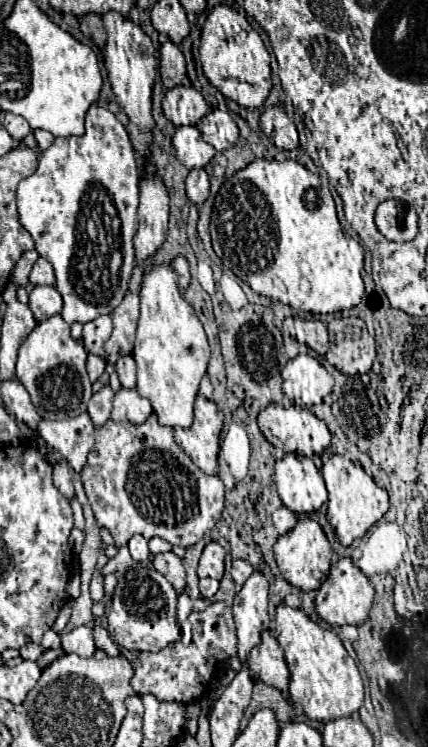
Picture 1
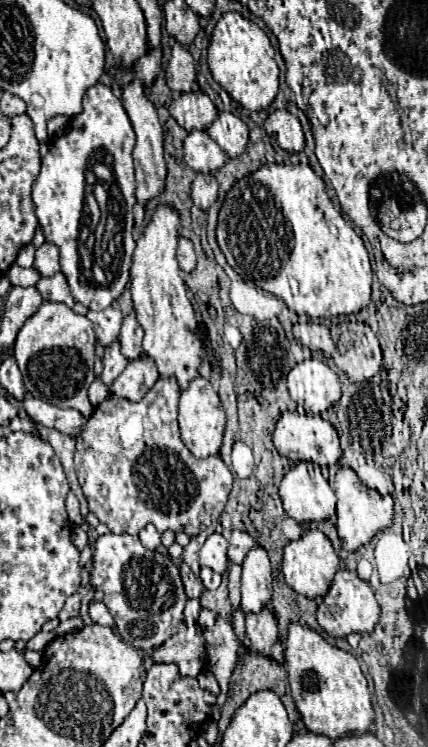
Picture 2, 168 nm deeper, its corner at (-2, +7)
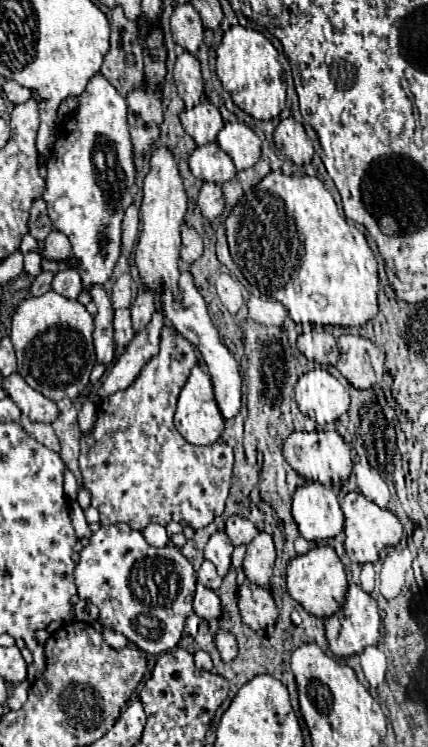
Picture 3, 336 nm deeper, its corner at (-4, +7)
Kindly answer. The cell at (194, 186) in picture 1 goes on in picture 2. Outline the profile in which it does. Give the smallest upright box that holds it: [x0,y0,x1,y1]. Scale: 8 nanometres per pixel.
[192,174,218,210]

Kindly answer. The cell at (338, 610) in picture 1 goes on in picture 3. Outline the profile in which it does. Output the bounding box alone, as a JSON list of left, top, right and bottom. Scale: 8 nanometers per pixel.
[326,582,382,656]

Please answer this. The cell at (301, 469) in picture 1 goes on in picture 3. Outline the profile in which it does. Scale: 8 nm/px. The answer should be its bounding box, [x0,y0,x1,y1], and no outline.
[292,482,344,542]

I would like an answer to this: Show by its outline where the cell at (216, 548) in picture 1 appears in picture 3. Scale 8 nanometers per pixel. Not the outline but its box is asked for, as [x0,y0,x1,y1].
[204,532,234,576]

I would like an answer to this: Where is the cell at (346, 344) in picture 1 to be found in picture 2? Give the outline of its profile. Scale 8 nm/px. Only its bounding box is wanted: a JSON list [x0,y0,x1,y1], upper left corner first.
[332,322,382,382]

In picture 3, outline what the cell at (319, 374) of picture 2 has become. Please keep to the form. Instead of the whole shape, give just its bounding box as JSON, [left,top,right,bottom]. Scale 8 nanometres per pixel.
[294,368,350,426]

